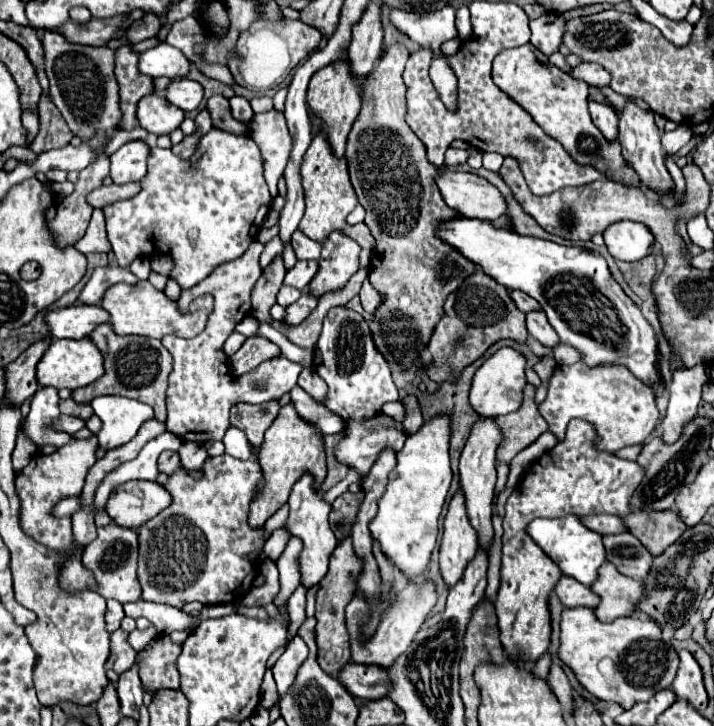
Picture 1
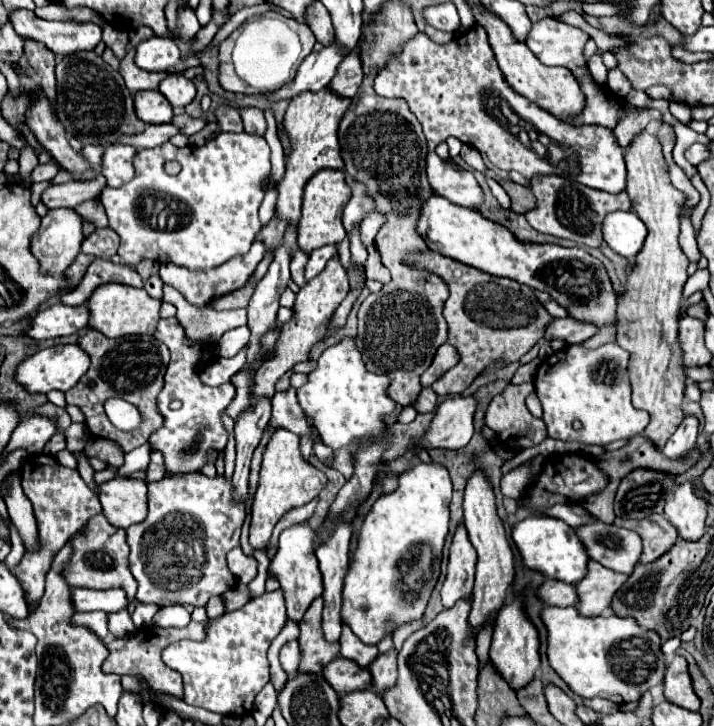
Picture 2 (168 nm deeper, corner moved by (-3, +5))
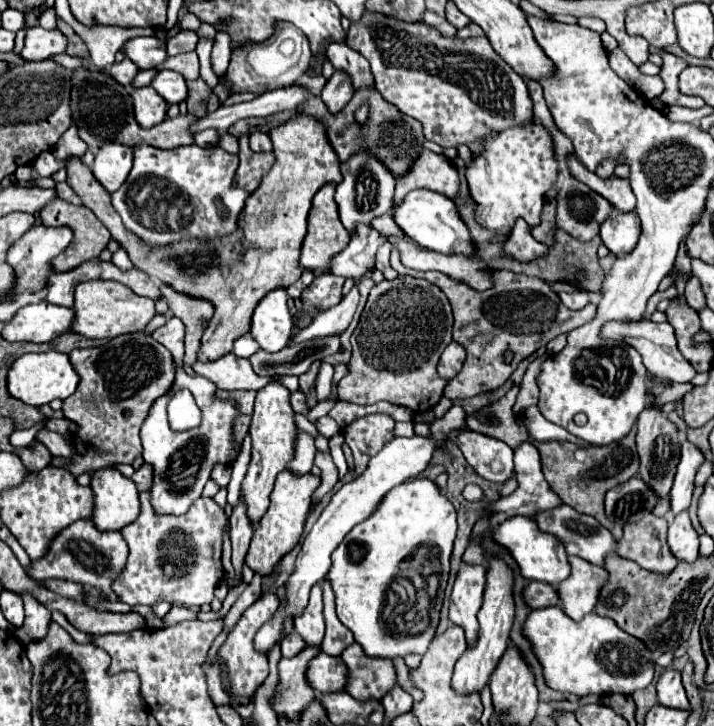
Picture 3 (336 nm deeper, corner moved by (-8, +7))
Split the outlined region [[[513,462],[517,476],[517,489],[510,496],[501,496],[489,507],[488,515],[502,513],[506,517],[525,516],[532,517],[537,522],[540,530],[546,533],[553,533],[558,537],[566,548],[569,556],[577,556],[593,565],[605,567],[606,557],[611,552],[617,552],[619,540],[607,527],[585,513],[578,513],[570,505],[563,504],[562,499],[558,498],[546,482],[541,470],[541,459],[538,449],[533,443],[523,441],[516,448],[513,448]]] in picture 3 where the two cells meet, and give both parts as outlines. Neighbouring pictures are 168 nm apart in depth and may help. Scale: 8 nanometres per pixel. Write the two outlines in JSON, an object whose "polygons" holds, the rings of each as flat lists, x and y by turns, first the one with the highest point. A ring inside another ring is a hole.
{"polygons":[[[523,441,516,448,513,448,513,462,515,472,517,473,515,477,517,480,517,489,512,492,512,495,501,496,500,500,495,501,489,507,488,515,502,513,506,517,521,515,534,518,537,513,550,511,563,505,562,499,558,498,557,493,552,491,542,474,540,455,533,443]],[[563,504,561,507,550,511,537,513,533,519,537,522,540,530,553,533,554,536,560,539,569,556,577,556,589,563,593,563,593,565,605,567,606,557,611,552,617,552,619,540,616,540,614,534,607,527,600,525,595,517,585,513,578,513,570,505]]]}

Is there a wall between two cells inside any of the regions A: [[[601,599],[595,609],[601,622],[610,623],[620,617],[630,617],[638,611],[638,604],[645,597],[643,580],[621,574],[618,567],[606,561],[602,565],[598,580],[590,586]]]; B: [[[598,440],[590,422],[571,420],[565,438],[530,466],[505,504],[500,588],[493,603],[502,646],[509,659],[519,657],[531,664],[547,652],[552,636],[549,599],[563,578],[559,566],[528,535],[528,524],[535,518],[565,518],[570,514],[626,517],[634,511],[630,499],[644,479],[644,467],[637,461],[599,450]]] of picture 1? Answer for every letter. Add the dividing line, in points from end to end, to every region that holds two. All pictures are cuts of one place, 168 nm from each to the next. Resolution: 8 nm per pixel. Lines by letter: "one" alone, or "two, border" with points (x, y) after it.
A: one
B: one

